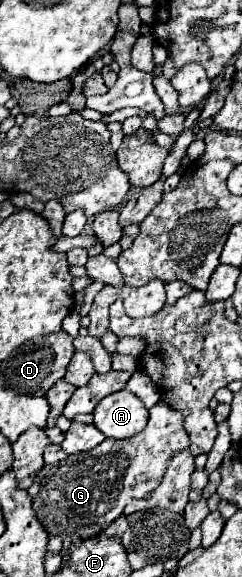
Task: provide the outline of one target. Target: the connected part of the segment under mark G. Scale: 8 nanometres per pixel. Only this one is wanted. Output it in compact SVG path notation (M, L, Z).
M160 400L154 404L154 408L150 408L146 428L134 438L106 438L88 452L78 452L58 464L44 466L36 476L36 482L28 488L30 496L34 498L38 520L50 536L94 536L98 530L108 528L130 500L150 494L158 482L162 482L162 474L166 472L170 458L188 446L190 438L184 428L182 412L166 406L166 402Z

